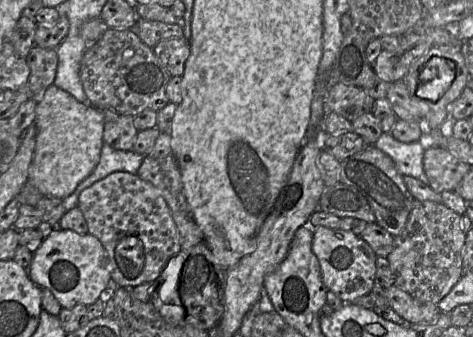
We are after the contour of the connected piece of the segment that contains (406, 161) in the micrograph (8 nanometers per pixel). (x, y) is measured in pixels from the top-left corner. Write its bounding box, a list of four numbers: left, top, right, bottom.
[374,133,432,183]

